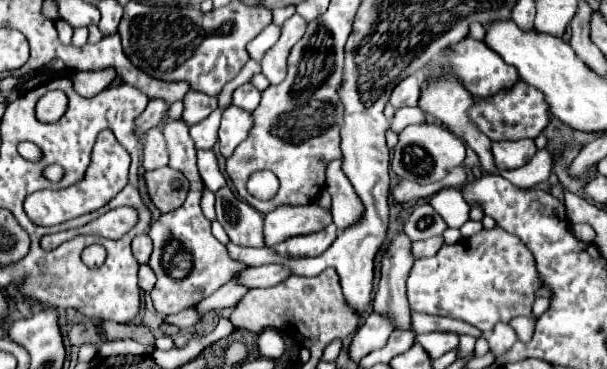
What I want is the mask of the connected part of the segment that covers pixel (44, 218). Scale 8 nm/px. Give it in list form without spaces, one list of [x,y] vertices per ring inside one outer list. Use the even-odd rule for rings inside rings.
[[[102,130],[96,140],[96,146],[92,152],[92,162],[86,170],[84,180],[70,188],[64,188],[64,190],[36,192],[30,196],[30,208],[24,208],[24,210],[26,210],[28,218],[38,226],[54,226],[54,224],[62,224],[72,218],[84,216],[88,212],[94,212],[94,210],[102,208],[110,198],[114,198],[126,186],[128,168],[130,168],[130,154],[126,152],[126,148],[122,144],[118,144],[118,140],[111,130]],[[96,150],[106,152],[106,156],[100,154],[100,158],[98,158]]]

